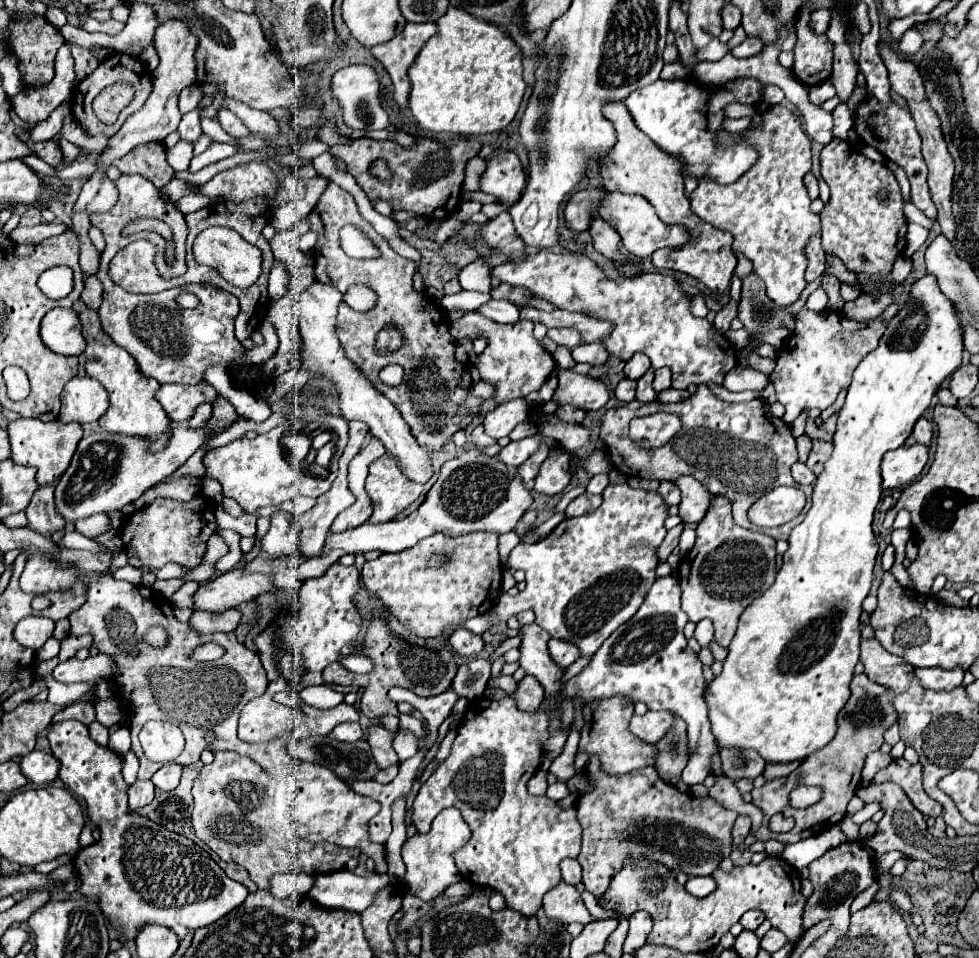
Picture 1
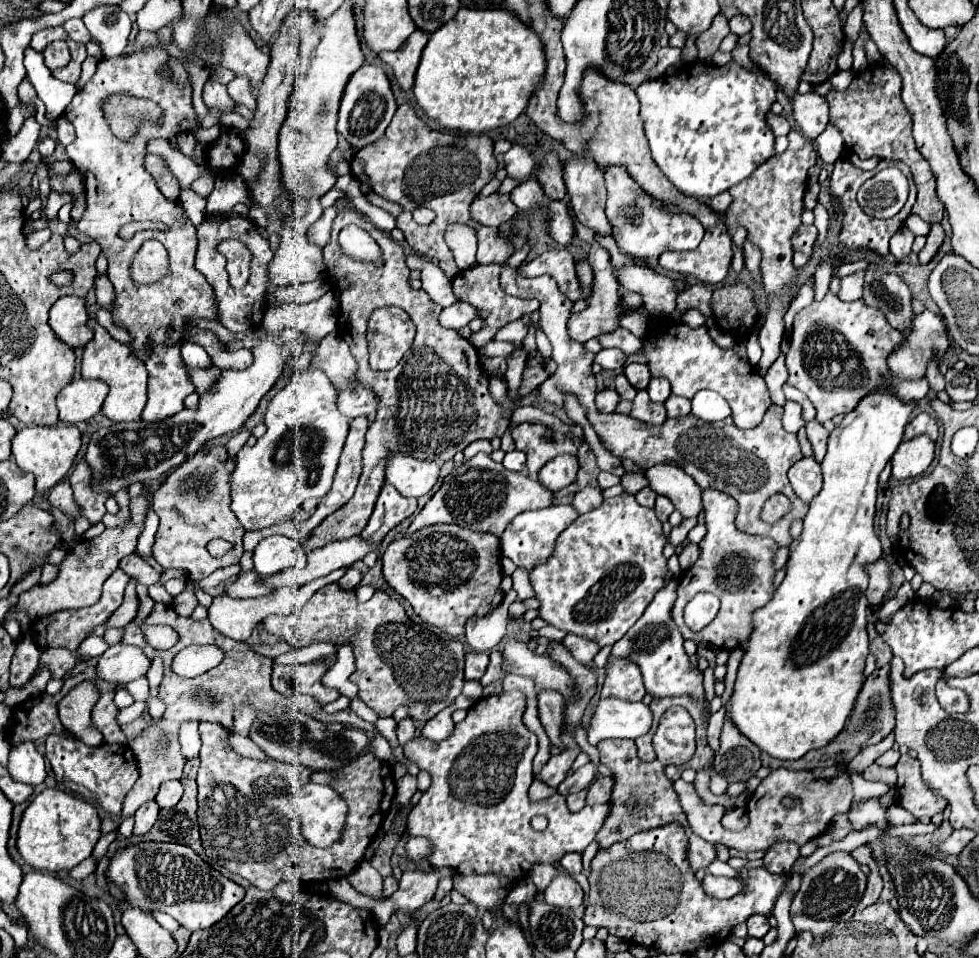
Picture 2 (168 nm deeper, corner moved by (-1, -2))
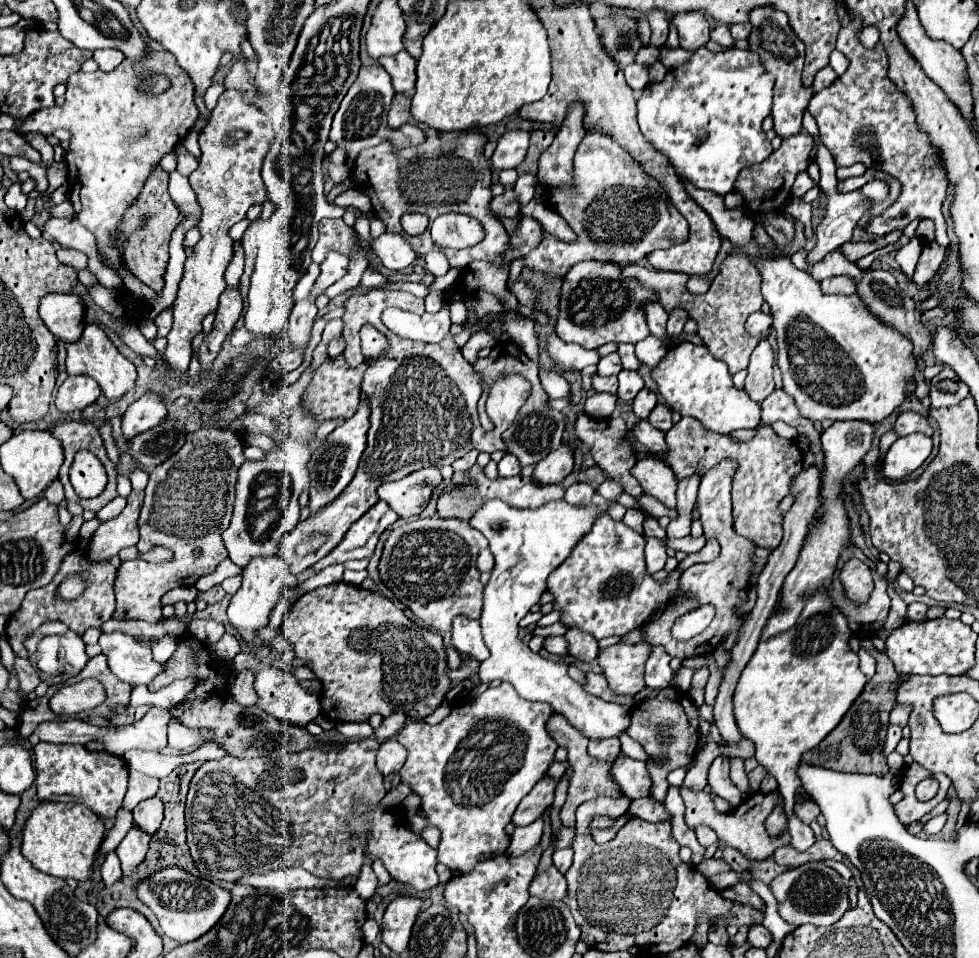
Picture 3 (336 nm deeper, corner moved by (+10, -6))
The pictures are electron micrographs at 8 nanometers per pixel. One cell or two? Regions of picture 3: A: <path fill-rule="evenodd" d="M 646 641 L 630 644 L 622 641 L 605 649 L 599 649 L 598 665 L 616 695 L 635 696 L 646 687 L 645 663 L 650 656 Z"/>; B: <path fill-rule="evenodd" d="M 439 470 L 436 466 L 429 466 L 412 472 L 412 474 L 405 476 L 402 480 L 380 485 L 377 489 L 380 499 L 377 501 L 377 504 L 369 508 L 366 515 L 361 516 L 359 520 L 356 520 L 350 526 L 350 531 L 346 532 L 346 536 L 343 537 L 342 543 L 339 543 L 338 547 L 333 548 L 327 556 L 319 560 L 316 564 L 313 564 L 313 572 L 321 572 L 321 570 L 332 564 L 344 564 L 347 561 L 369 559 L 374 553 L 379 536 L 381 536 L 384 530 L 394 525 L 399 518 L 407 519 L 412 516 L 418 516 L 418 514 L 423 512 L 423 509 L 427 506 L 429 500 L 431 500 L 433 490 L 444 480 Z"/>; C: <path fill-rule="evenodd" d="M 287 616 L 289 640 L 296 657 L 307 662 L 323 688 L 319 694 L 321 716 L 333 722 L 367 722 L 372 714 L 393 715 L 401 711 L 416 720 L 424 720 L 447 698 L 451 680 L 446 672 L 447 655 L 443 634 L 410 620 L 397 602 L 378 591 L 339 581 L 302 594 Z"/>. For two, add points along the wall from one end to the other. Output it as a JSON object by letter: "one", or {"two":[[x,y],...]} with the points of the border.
{"A":"one","B":{"two":[[380,500],[382,499],[399,517]]},"C":"one"}

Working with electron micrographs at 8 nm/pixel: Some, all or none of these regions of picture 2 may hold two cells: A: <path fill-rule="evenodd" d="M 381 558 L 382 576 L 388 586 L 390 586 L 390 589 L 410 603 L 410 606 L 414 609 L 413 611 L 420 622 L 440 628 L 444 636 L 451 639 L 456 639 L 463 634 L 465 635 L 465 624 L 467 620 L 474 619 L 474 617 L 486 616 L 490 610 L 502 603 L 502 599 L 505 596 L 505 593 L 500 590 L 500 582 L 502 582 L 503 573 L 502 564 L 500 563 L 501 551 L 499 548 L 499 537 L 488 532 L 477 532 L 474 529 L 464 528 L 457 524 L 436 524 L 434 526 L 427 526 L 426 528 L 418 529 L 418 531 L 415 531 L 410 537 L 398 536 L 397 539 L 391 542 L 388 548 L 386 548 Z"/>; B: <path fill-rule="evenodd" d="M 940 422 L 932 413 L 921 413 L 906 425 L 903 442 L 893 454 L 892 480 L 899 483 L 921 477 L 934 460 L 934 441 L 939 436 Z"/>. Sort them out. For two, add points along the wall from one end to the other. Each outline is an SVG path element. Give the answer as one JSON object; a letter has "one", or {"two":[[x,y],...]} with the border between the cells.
{"A":"one","B":{"two":[[903,440],[925,434],[933,441]]}}

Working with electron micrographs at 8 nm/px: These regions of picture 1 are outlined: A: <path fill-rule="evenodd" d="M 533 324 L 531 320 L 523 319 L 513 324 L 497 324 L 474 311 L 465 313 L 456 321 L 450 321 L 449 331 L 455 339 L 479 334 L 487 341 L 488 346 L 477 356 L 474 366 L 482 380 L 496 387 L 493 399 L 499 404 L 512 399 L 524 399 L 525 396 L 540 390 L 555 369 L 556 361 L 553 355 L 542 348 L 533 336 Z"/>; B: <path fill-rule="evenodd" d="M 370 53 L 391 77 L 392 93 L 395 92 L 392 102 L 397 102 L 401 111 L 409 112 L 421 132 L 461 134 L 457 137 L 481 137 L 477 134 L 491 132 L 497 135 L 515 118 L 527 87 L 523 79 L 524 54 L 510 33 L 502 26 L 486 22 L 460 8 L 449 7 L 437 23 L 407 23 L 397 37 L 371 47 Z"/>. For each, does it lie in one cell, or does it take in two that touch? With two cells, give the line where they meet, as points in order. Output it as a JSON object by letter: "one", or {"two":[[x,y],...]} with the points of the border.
{"A":"one","B":{"two":[[436,23],[434,34],[422,46],[407,70],[410,84],[407,106],[409,111]]}}

